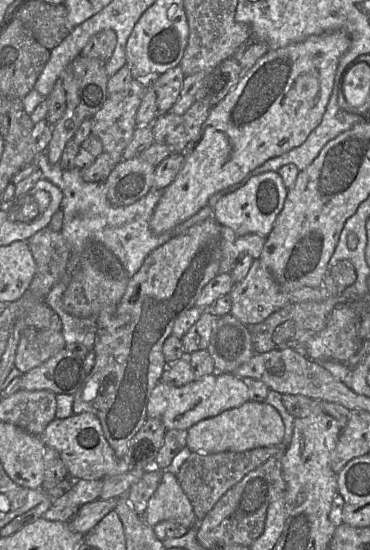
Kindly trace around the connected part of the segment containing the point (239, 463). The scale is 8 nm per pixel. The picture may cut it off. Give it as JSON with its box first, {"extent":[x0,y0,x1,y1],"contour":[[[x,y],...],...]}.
{"extent":[175,446,279,524],"contour":[[[279,446],[251,449],[244,452],[221,453],[191,452],[175,475],[183,492],[189,499],[196,515],[196,524],[208,513],[216,502],[246,474],[265,463],[279,451]]]}

